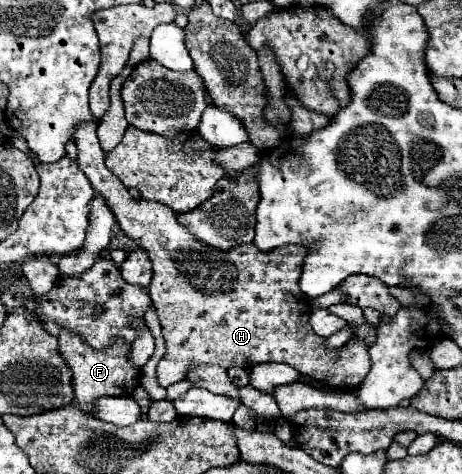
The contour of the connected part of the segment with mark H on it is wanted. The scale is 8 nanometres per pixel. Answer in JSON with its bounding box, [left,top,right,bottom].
[74,122,372,390]

